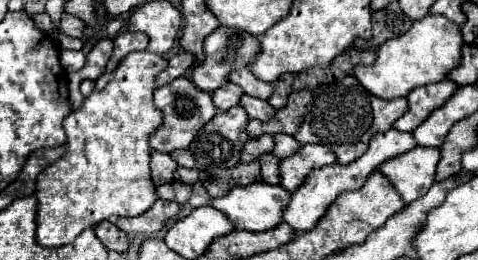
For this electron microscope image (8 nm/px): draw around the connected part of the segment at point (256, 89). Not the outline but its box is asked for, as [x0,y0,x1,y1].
[230,67,274,99]

